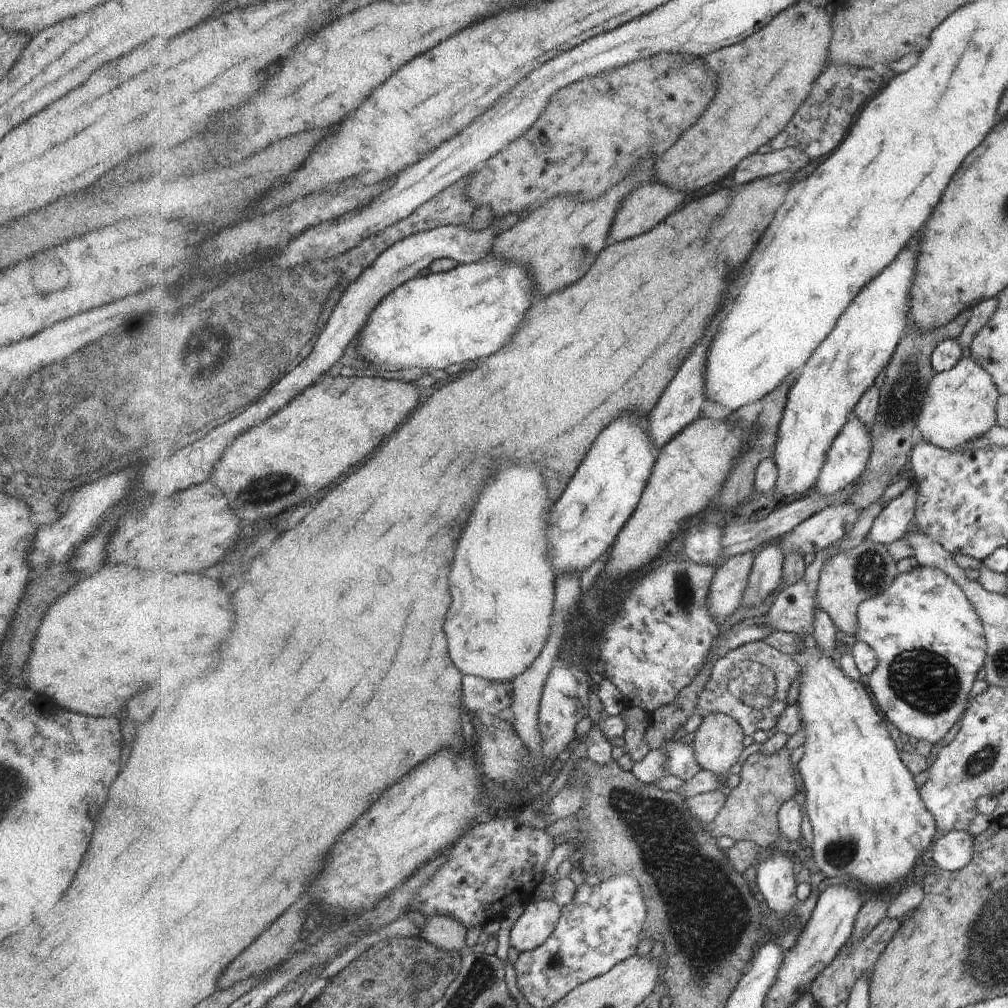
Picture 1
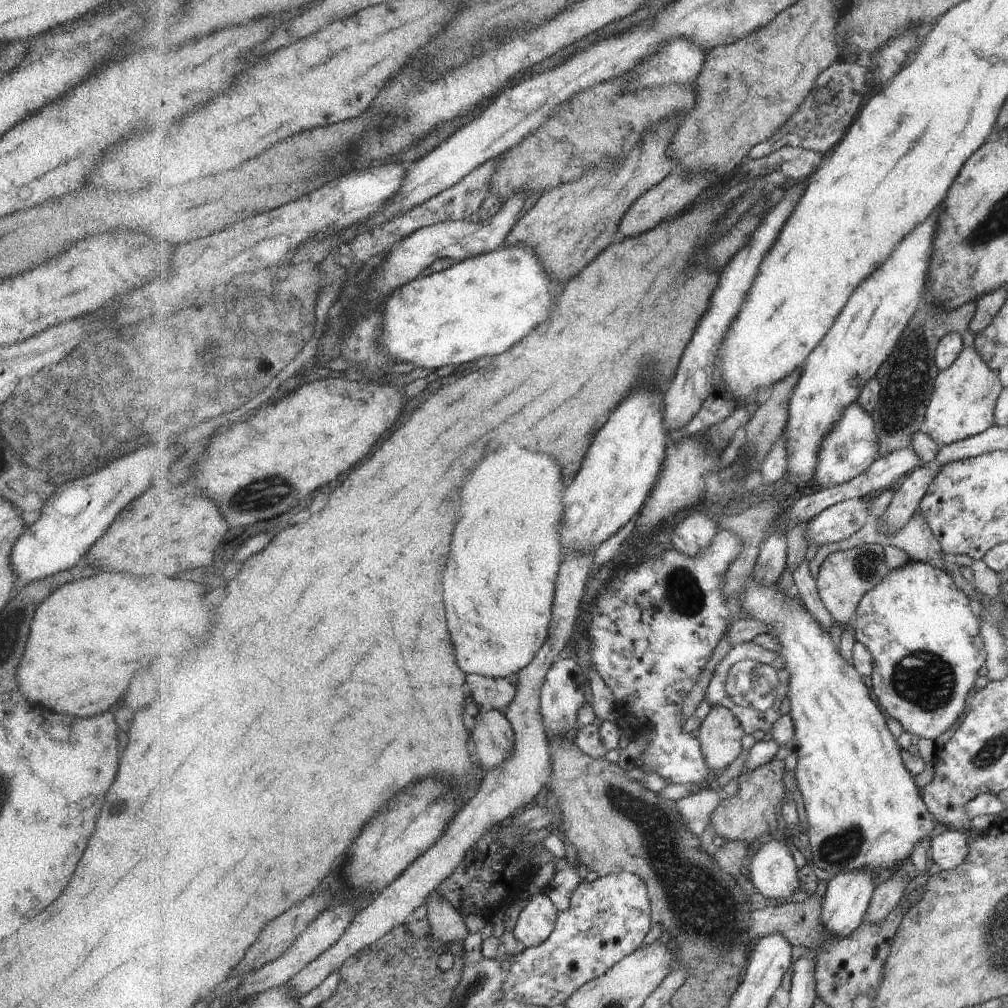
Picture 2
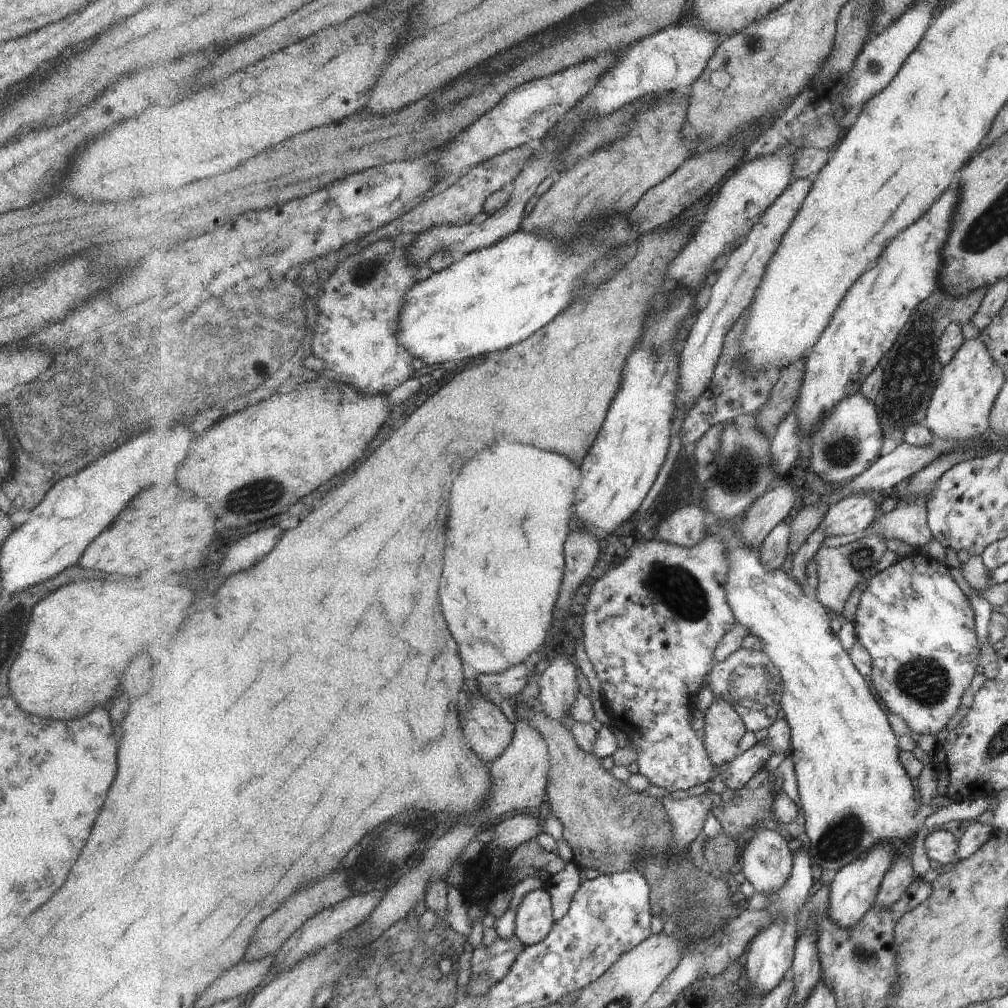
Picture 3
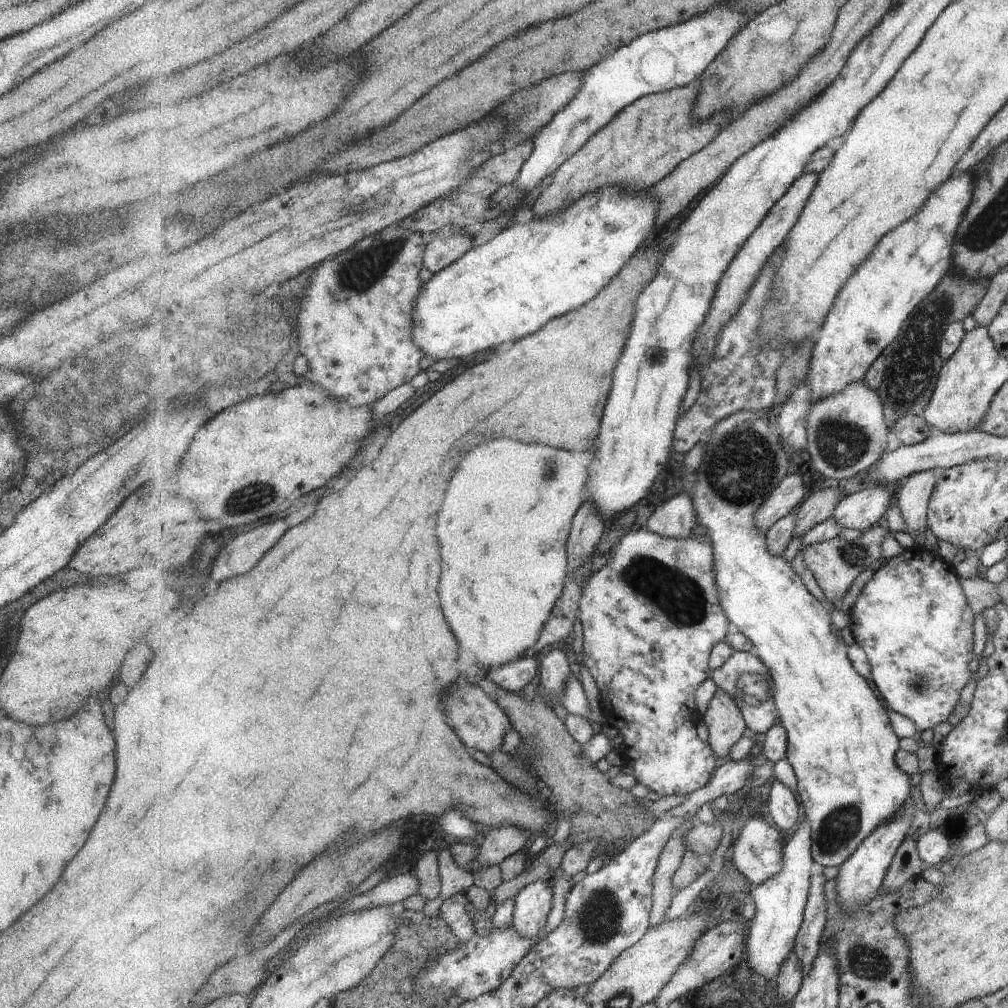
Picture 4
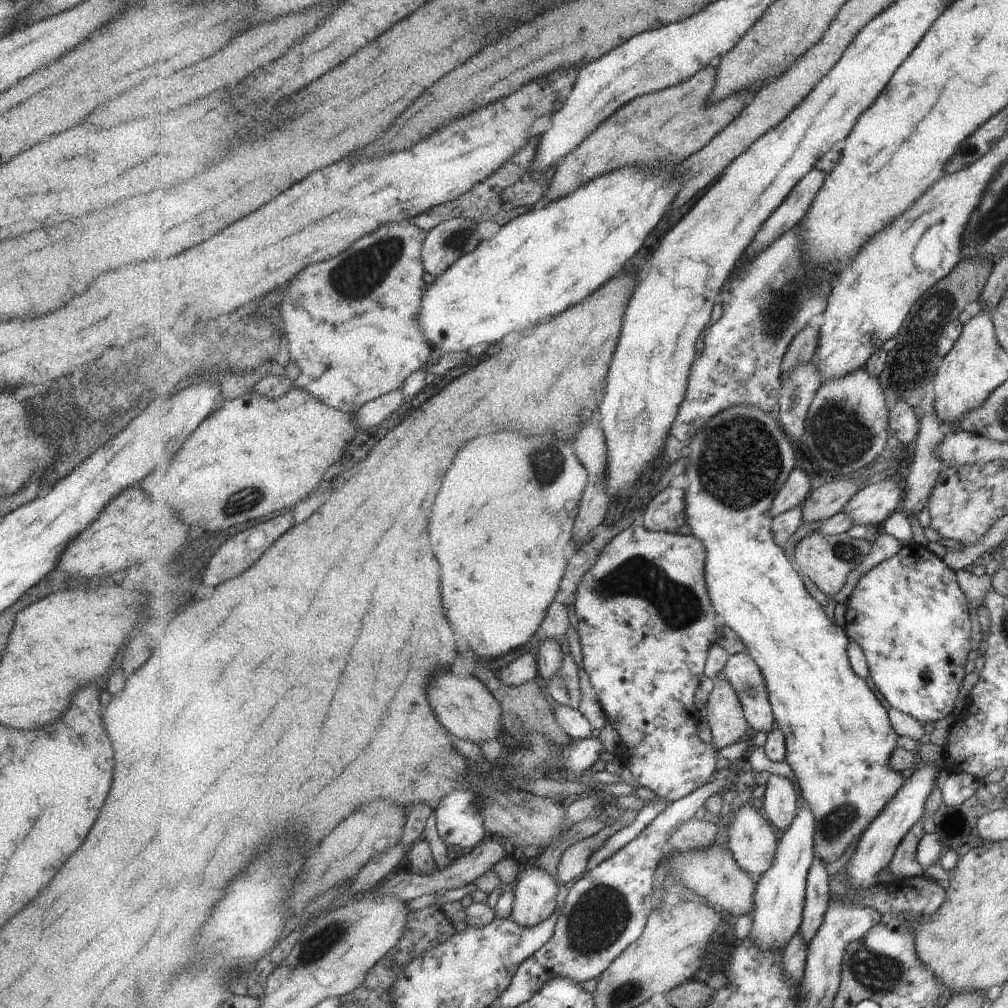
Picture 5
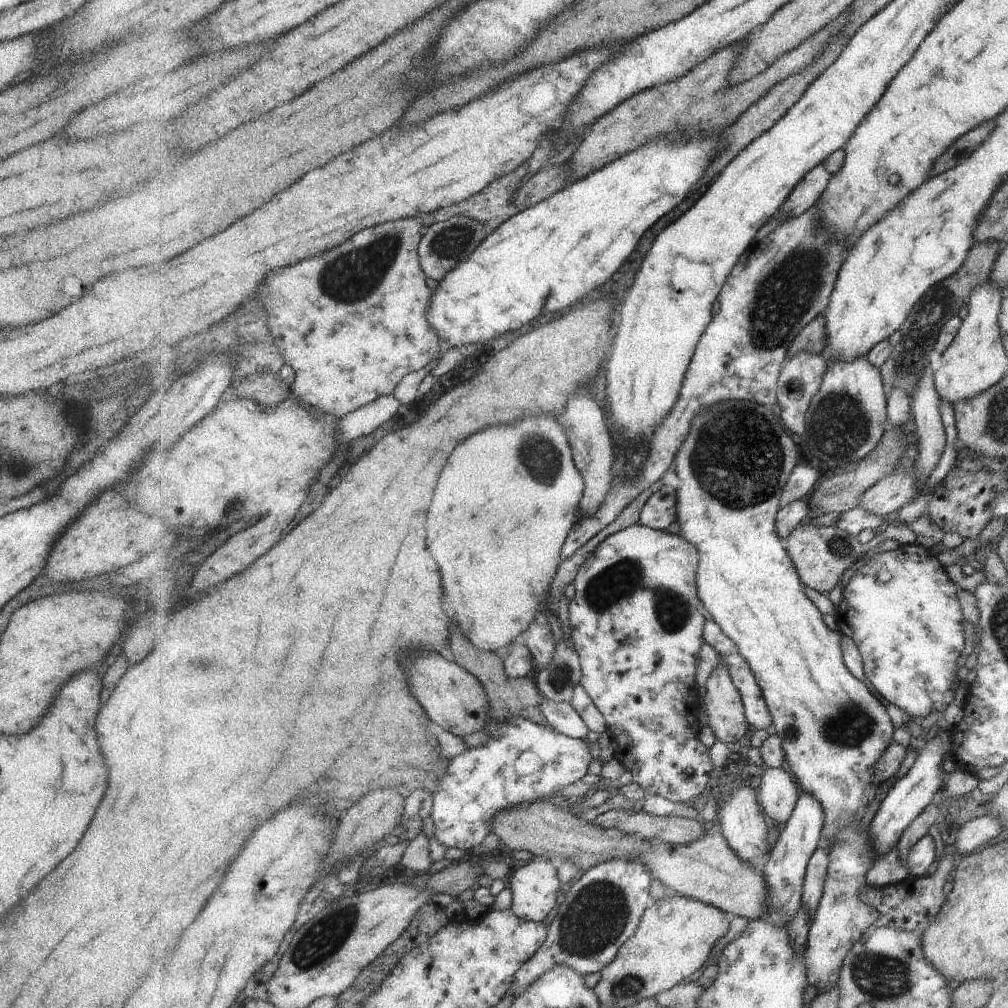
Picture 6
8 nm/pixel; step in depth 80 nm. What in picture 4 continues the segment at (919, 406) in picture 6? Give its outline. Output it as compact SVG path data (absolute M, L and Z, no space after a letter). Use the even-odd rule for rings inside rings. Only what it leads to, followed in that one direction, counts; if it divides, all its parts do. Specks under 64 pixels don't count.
M929 469L915 473L897 488L895 502L905 519L906 532L915 540L928 526L930 500L942 473Z

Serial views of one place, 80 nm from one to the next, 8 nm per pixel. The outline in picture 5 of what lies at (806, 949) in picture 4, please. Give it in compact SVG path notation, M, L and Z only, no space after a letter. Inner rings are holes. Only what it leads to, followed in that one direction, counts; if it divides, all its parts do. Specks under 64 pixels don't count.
M817 858L808 874L804 917L800 928L800 935L808 946L817 936L816 932L819 932L830 903L829 882L834 876L829 875L825 864L825 861Z

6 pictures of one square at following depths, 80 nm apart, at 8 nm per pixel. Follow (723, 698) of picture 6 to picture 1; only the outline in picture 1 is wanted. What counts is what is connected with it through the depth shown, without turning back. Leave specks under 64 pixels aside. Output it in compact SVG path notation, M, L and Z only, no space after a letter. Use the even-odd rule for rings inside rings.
M708 714L694 733L691 745L703 769L727 776L745 750L742 726L729 715Z

